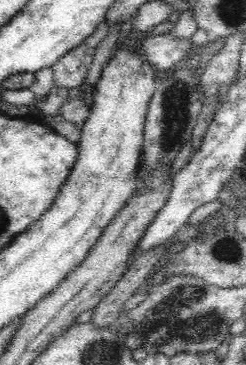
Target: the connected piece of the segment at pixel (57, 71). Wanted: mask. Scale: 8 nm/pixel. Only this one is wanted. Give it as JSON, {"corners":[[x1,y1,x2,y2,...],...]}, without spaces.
{"corners":[[102,21,78,47,74,47,63,57,60,57,51,67,53,71,54,85,72,89,85,83,88,69,90,69,94,52,98,43,108,35,110,27]]}

